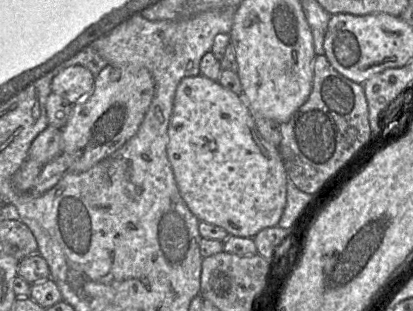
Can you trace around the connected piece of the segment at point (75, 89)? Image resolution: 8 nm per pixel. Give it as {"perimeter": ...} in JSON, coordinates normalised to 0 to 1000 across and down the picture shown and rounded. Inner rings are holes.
{"perimeter":[[[177,209],[153,222],[128,251],[123,286],[179,338],[220,299],[228,264],[230,248],[211,219]]]}

